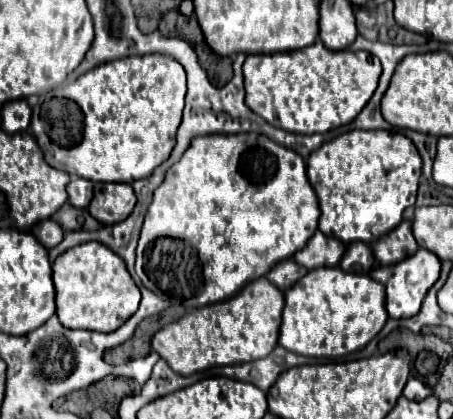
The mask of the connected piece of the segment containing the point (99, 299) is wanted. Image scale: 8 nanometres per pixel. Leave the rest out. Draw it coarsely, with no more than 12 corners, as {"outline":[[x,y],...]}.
{"outline":[[101,242],[53,262],[65,328],[113,332],[141,292]]}

